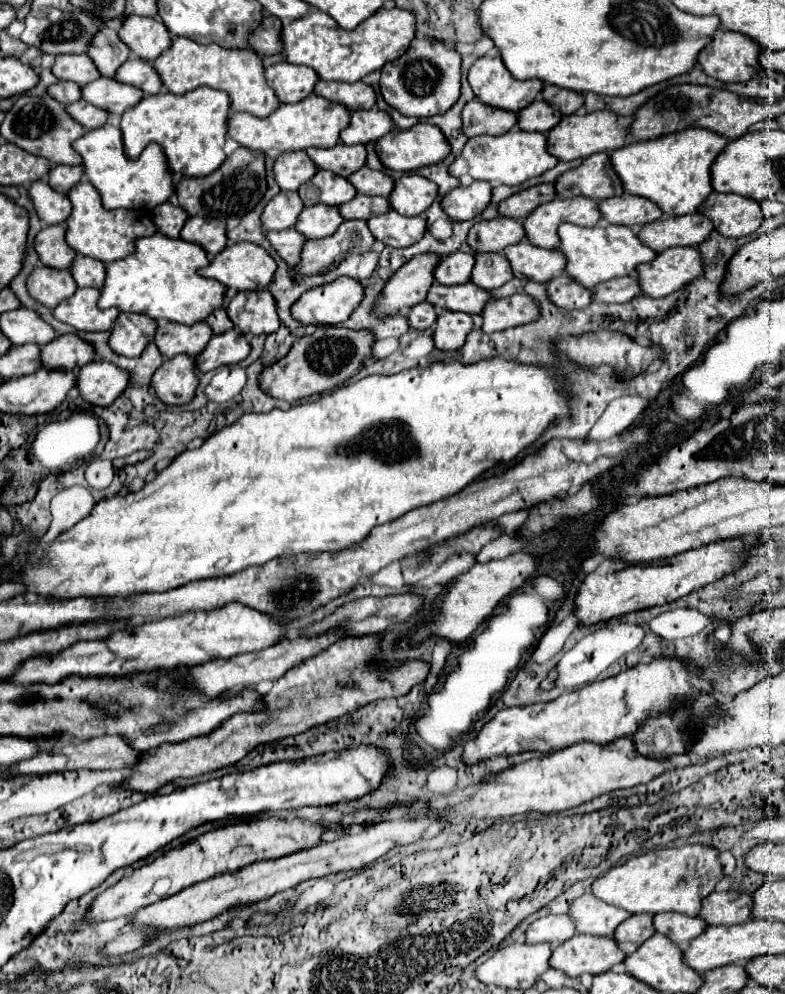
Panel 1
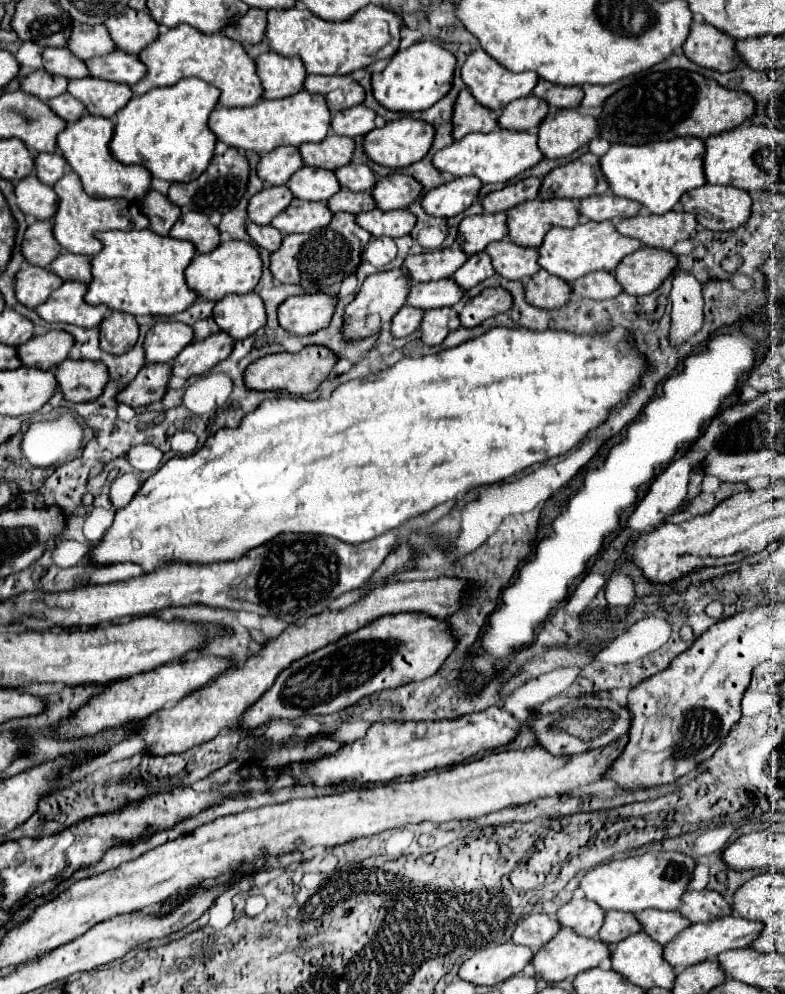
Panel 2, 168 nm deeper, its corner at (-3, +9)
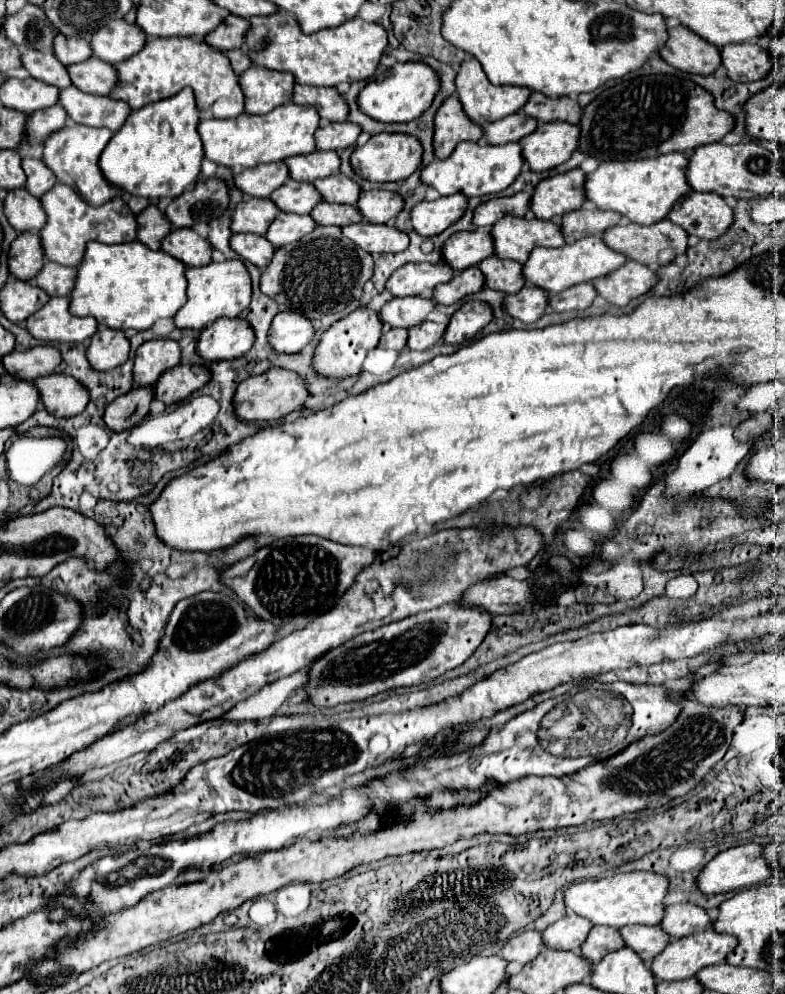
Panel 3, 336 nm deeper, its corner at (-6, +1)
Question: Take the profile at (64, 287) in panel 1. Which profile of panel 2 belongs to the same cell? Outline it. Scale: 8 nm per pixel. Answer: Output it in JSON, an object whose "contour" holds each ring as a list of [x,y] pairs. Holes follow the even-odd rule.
{"contour":[[[23,264],[15,276],[15,296],[23,306],[37,308],[37,304],[43,304],[61,284],[63,280],[53,272]]]}

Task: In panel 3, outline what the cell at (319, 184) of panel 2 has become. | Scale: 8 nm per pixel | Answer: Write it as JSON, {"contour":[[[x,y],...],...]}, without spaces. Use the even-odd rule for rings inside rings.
{"contour":[[[288,180],[282,188],[274,190],[270,196],[280,210],[296,212],[296,214],[310,214],[316,204],[322,202],[322,196],[314,188],[314,184]]]}

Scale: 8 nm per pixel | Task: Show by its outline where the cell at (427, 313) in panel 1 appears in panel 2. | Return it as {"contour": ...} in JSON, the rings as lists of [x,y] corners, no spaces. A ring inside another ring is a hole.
{"contour":[[[403,306],[391,320],[393,338],[407,338],[409,334],[413,334],[419,328],[421,318],[423,318],[421,310],[415,310],[411,306]]]}

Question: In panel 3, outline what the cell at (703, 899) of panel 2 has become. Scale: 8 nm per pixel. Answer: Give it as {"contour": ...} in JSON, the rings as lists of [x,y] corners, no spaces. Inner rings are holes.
{"contour":[[[674,892],[664,899],[665,915],[662,928],[672,938],[682,938],[694,932],[702,932],[712,928],[712,918],[708,912],[696,904],[674,904]]]}

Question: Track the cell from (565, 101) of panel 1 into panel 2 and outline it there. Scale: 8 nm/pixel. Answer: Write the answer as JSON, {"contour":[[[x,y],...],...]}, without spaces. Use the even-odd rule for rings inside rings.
{"contour":[[[539,80],[533,88],[533,94],[541,100],[545,100],[551,108],[575,108],[583,100],[581,88],[563,88],[557,84],[551,84],[547,80]]]}

